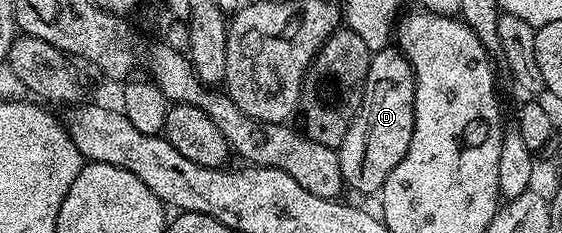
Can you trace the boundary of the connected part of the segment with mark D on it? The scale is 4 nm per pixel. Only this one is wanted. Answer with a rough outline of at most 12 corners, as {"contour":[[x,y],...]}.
{"contour":[[372,52],[361,110],[341,142],[341,178],[380,192],[415,125],[413,70]]}

